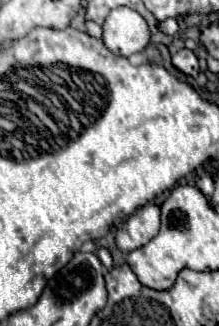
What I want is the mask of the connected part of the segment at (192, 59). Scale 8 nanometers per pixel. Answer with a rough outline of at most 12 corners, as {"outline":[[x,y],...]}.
{"outline":[[189,49],[173,55],[179,71],[197,77],[197,57]]}

